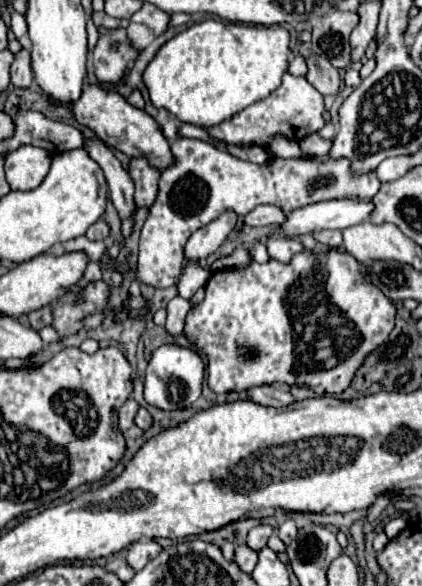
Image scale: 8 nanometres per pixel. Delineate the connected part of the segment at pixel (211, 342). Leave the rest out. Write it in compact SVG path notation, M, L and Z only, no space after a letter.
M337 248L321 252L321 254L313 254L311 250L303 250L303 252L295 254L289 264L283 264L283 262L277 262L271 258L265 264L249 262L249 266L245 266L245 268L229 268L229 270L213 272L209 282L207 282L207 294L205 294L203 302L193 306L187 314L185 336L193 346L197 346L197 350L201 354L205 354L205 358L207 358L207 384L217 394L245 392L245 390L251 390L255 386L281 382L287 386L307 386L317 396L325 396L325 394L341 394L349 388L351 380L355 378L355 372L359 370L359 364L363 364L363 360L379 344L383 344L383 340L387 340L387 336L391 334L391 328L395 326L395 316L397 316L397 304L393 300L389 300L387 296L383 296L383 292L371 284L367 264L355 260L349 252L339 252Z

